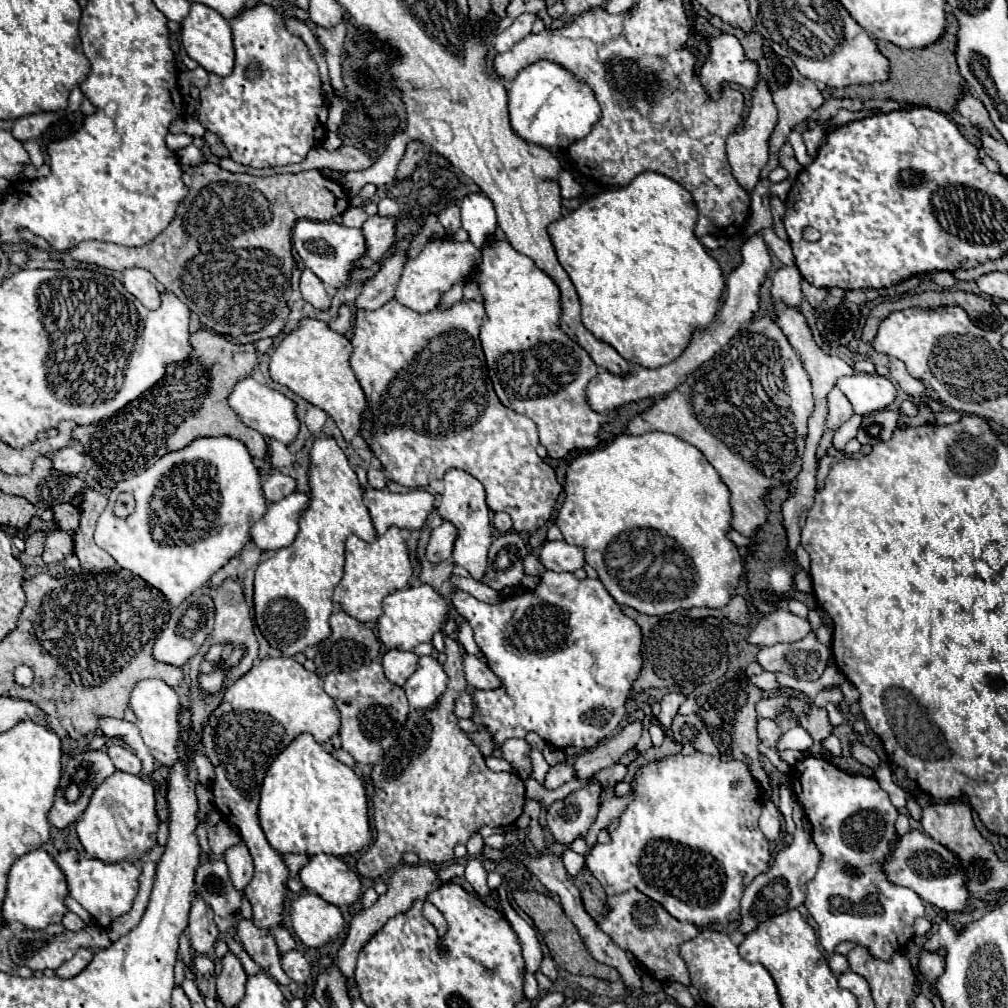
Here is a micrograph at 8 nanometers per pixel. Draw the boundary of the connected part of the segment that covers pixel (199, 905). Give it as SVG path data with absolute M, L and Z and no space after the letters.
M201 898L193 900L187 930L189 930L191 946L199 954L213 952L219 930L217 930L217 924L213 922L213 910L209 910L209 906L205 906L205 902L201 902Z

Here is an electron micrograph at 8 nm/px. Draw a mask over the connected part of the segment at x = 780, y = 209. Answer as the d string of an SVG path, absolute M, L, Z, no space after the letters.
M773 196L771 198L771 214L773 214L773 228L775 228L775 232L777 232L777 236L779 238L787 238L787 232L785 232L785 228L783 228L783 214L785 214L785 204L777 198L777 196Z

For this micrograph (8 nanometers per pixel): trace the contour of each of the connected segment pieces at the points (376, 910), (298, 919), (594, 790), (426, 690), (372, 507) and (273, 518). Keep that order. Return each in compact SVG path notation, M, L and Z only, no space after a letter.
M429 864L401 866L401 868L397 868L397 870L391 874L391 878L389 878L389 882L387 882L387 892L385 892L383 896L379 896L379 900L377 900L371 908L361 910L361 912L351 920L347 938L345 938L343 946L339 948L335 962L337 962L337 966L339 966L341 974L343 974L343 978L345 978L347 982L351 982L351 988L353 988L353 994L355 994L355 996L357 996L357 986L355 986L355 980L353 980L353 970L355 970L357 954L359 954L359 950L363 948L363 944L369 942L369 938L371 938L391 916L401 914L401 912L407 912L407 910L413 906L415 898L425 898L433 888L437 888L437 886L441 886L441 884L443 884L443 882L439 880L437 870L433 870Z
M303 892L291 904L291 924L297 938L309 948L329 944L345 926L339 908L311 892Z
M589 784L587 788L553 802L545 814L545 824L553 834L553 840L569 846L577 836L585 836L597 818L599 796L601 786Z
M421 656L415 674L407 680L405 692L411 708L429 708L447 686L447 674L433 656Z
M365 488L365 506L371 514L377 536L385 534L389 526L407 530L419 530L433 508L433 494L425 490L411 490L405 494L393 494L389 490Z
M291 494L287 498L283 498L281 502L273 502L269 504L265 516L261 520L257 520L251 526L251 540L259 550L279 550L285 546L291 546L295 536L297 536L297 520L299 520L299 512L307 506L307 494Z

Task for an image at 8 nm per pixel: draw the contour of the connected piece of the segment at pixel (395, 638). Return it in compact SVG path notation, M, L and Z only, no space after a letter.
M421 584L421 586L413 586L413 588L405 588L389 594L381 602L381 608L383 608L383 614L377 620L377 638L381 640L381 644L387 650L393 650L393 648L411 650L421 642L431 642L433 634L441 628L441 624L447 618L449 604L431 586Z

